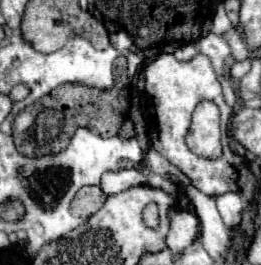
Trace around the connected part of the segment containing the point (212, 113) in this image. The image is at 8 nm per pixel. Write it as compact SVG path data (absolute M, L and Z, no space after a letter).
M201 102L191 120L187 132L187 146L191 152L203 158L221 158L221 128L219 128L219 110L211 102Z

